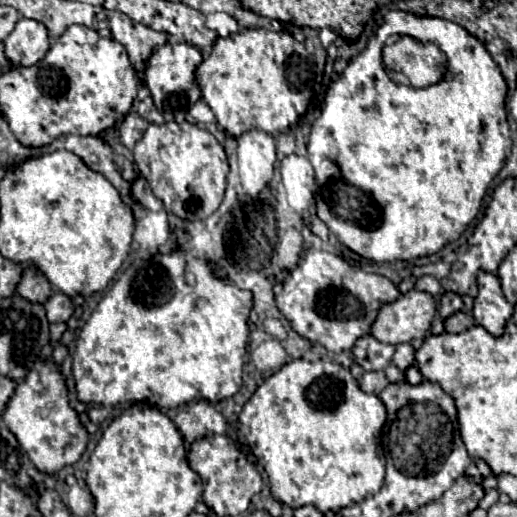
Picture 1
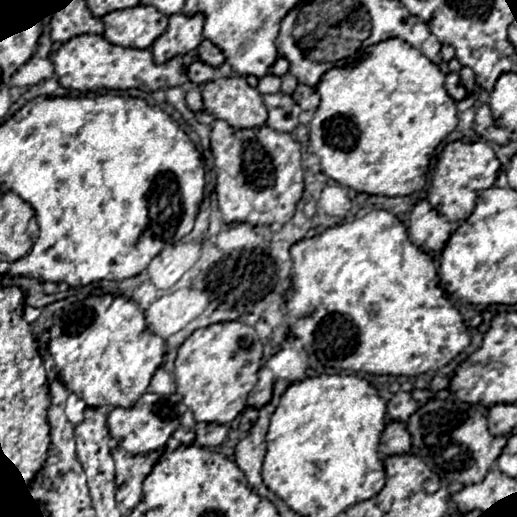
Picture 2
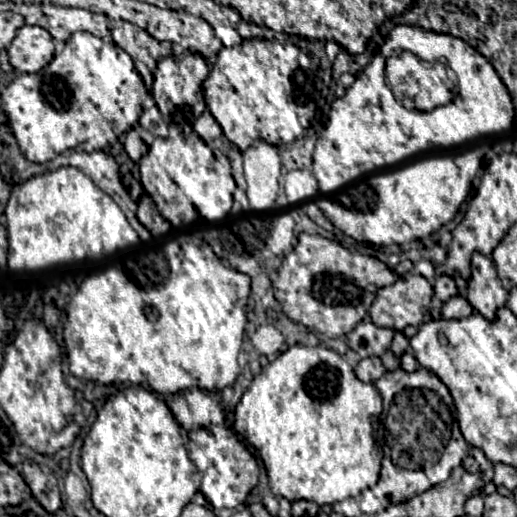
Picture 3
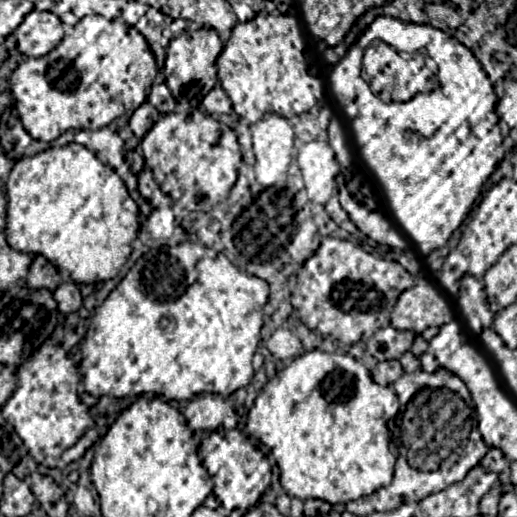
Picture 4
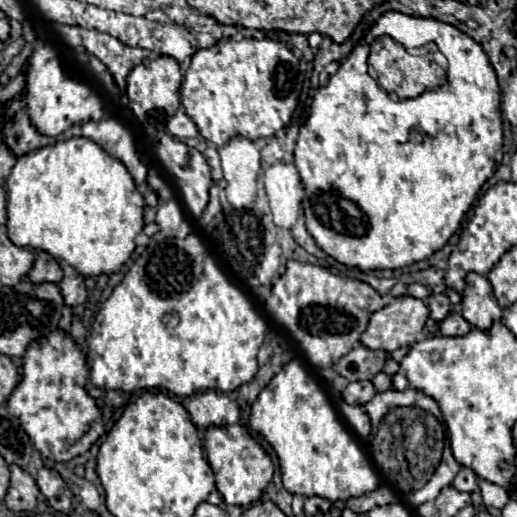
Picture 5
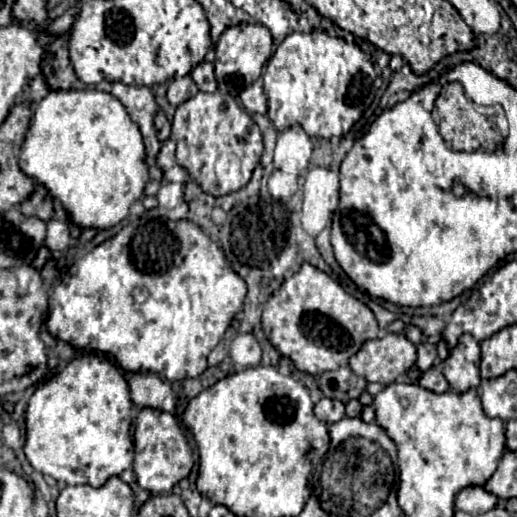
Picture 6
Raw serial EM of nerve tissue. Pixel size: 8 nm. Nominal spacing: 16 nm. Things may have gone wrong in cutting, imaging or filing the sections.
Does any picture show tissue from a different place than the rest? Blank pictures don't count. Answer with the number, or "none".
none

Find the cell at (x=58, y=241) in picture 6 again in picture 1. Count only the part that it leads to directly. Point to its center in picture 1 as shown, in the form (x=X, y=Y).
(x=60, y=309)

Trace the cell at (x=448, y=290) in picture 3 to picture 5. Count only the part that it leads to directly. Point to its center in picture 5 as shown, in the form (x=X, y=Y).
(x=440, y=305)

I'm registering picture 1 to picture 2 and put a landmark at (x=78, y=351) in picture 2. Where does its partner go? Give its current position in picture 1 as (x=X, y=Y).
(x=270, y=56)

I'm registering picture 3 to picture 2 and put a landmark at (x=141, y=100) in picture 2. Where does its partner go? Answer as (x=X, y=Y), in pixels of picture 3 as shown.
(x=449, y=221)

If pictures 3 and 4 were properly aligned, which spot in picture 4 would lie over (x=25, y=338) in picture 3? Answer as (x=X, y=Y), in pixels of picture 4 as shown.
(x=42, y=364)

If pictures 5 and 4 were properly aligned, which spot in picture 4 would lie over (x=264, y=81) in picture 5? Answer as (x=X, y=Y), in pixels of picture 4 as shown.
(x=298, y=57)

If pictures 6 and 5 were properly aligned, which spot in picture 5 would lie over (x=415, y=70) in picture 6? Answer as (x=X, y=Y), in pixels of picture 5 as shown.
(x=337, y=38)

